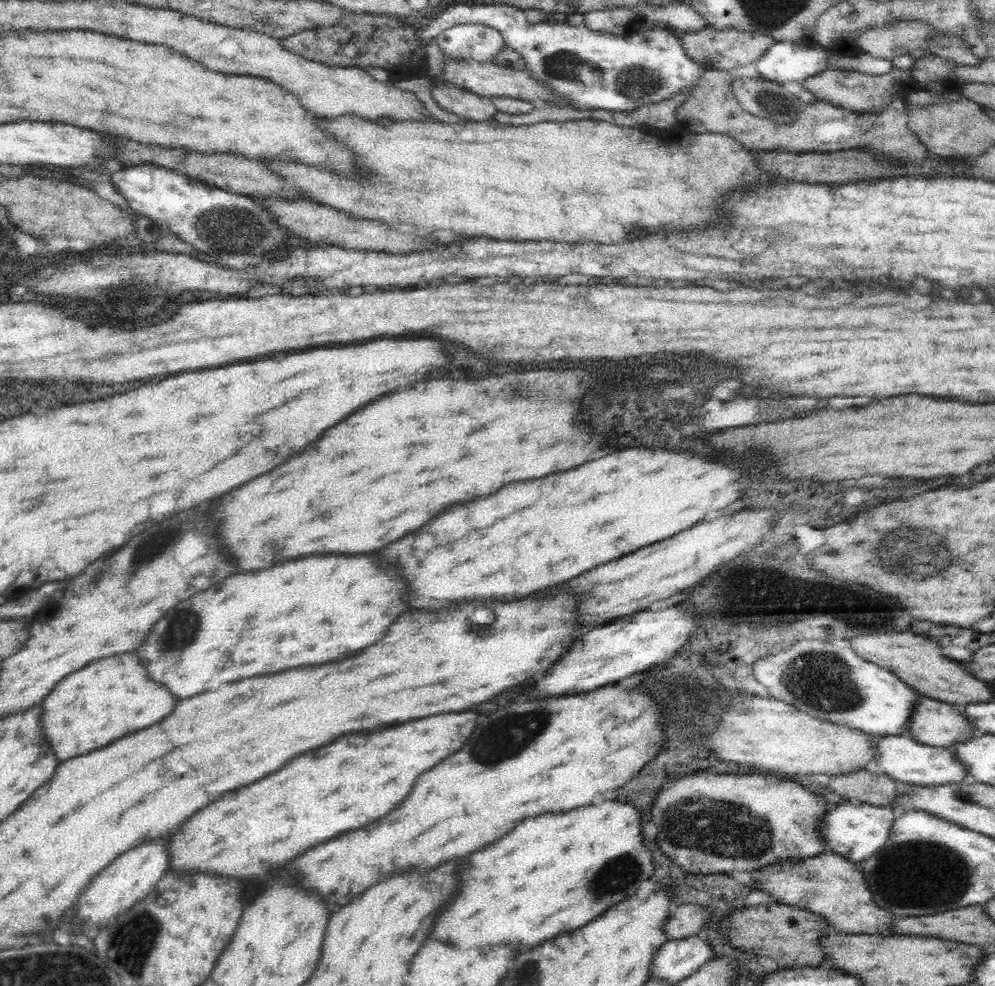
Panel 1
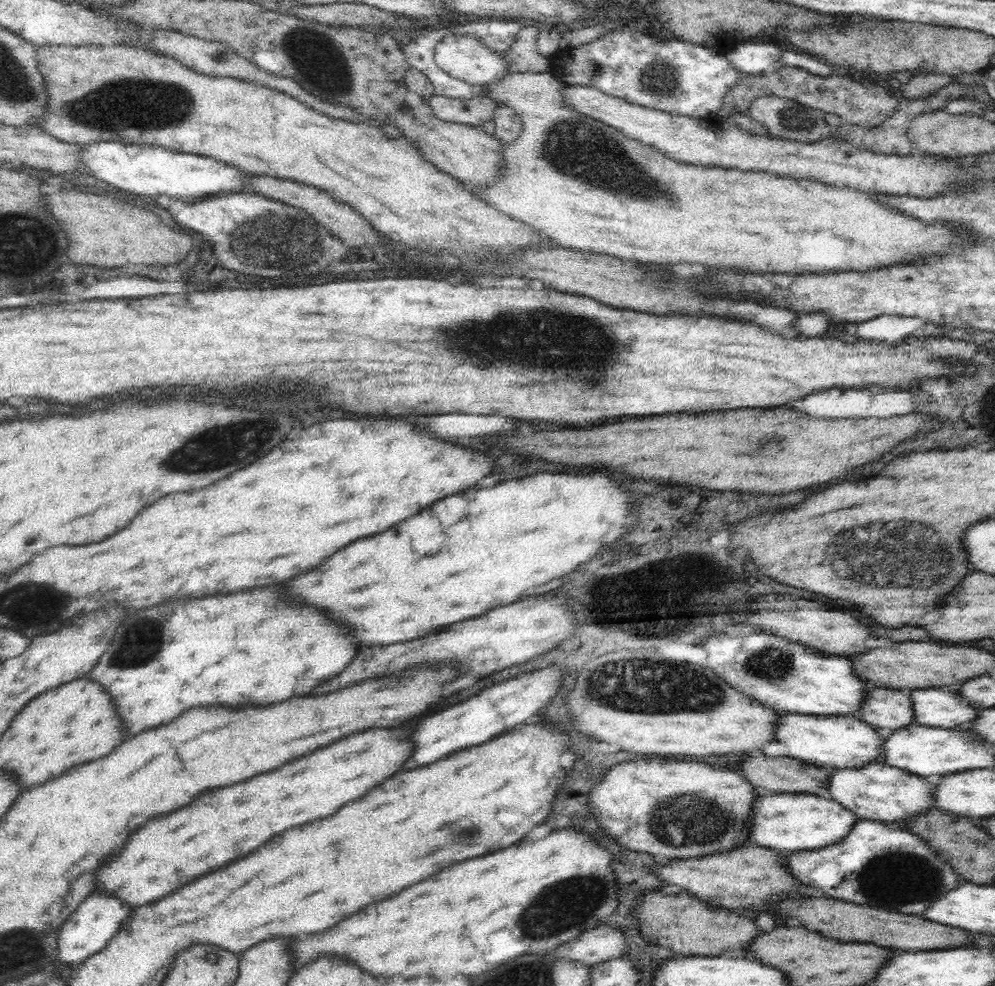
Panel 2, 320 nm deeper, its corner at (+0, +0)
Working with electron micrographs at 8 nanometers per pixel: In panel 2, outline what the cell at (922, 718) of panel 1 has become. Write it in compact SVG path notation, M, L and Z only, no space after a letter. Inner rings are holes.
M872 686L855 716L870 725L881 737L886 736L890 730L914 723L910 702L908 693Z

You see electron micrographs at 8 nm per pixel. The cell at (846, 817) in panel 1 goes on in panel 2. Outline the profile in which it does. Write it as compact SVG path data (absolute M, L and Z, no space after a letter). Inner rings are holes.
M759 791L748 814L748 840L752 845L771 849L781 856L814 850L840 842L858 818L832 798L821 793L769 793Z

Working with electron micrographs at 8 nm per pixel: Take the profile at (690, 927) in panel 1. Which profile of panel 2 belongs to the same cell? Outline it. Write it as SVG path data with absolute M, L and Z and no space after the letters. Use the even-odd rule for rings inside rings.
M600 926L590 932L583 932L578 938L560 944L552 952L556 952L556 958L566 958L566 960L570 958L580 965L592 967L624 954L626 940L622 930Z

